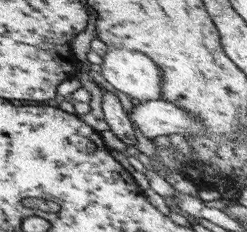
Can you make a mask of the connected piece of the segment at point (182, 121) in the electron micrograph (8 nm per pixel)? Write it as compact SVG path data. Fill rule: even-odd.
M162 100L142 101L128 110L128 120L142 136L152 140L168 134L203 133L201 122L172 103Z

